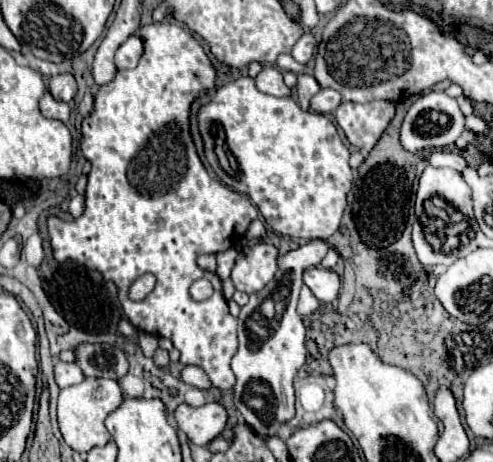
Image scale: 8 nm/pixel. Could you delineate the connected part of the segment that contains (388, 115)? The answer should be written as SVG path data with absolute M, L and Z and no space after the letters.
M343 101L335 111L335 119L349 143L357 147L363 155L367 155L373 149L373 143L377 143L377 139L393 119L395 107L397 105L391 101Z

